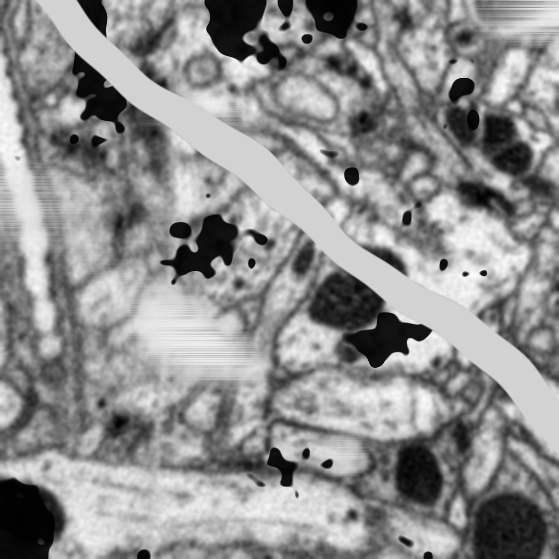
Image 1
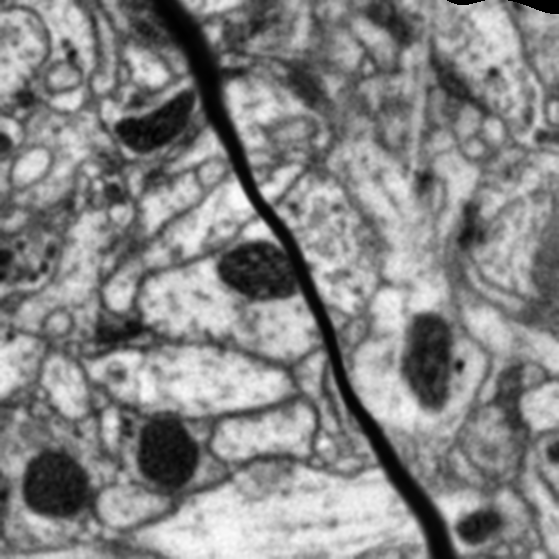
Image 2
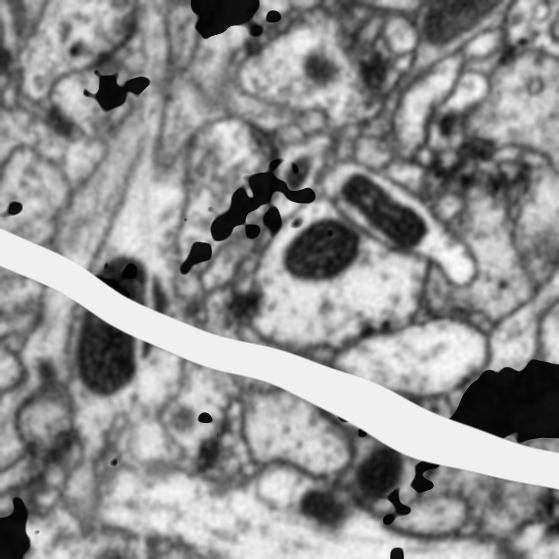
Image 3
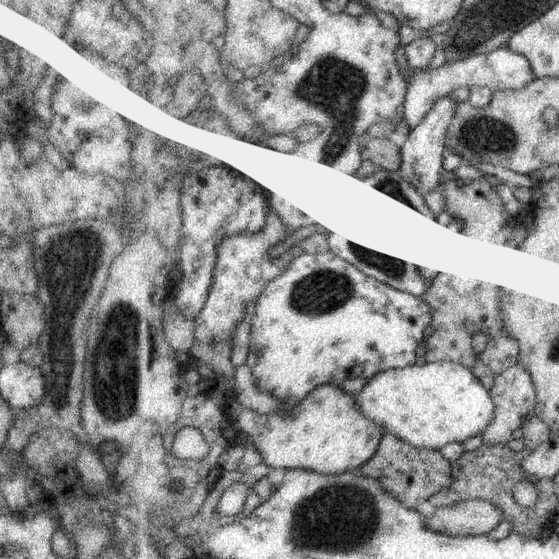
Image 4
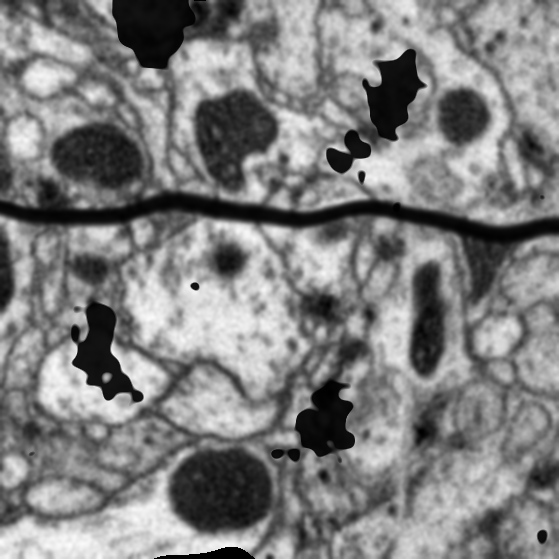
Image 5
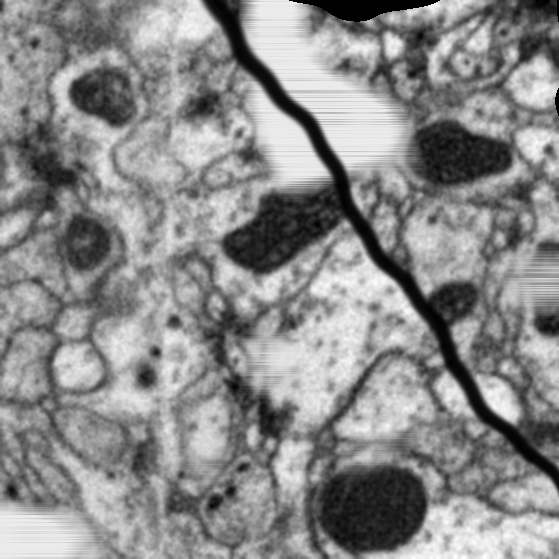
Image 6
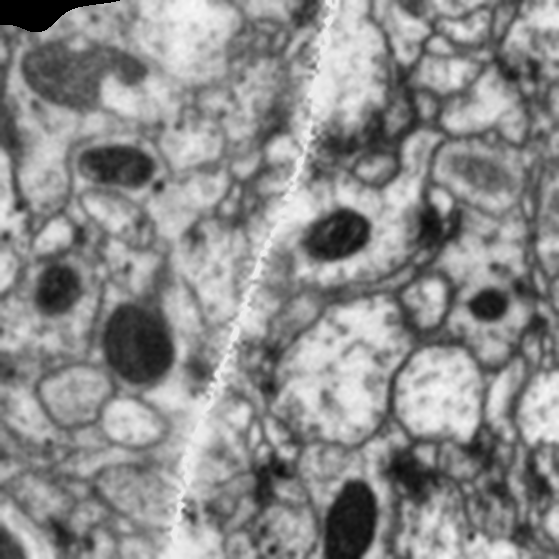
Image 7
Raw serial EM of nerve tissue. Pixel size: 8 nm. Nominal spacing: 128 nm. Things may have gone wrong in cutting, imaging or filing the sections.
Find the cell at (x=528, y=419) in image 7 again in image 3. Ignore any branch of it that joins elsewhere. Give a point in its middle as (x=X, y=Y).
(x=431, y=358)

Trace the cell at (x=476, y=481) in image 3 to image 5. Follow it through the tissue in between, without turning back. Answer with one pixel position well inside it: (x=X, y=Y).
(x=56, y=456)

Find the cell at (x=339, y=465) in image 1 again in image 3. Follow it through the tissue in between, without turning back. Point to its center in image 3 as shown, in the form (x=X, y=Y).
(x=288, y=426)

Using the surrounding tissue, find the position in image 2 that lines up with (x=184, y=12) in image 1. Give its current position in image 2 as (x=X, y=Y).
(x=417, y=51)

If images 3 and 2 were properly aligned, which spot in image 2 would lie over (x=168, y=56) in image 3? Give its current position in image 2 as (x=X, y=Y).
(x=399, y=110)

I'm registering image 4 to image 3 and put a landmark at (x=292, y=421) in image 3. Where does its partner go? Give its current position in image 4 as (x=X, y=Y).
(x=304, y=428)

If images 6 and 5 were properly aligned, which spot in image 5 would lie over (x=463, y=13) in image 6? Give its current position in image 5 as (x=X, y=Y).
(x=89, y=4)

